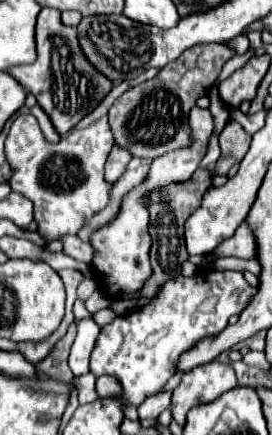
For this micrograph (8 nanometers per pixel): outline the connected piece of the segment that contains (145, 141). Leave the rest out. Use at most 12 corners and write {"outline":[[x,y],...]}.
{"outline":[[194,45],[108,113],[116,145],[188,145],[190,109],[236,51]]}

